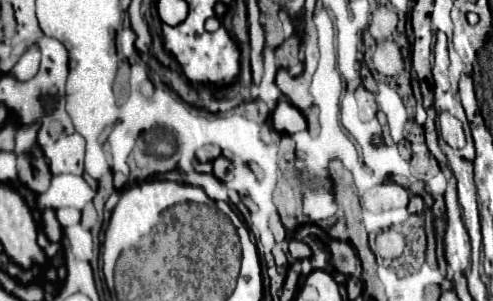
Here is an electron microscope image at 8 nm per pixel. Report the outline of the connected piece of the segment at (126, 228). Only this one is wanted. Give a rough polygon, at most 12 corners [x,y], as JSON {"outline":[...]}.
{"outline":[[173,181],[131,185],[111,213],[103,275],[113,281],[121,249],[151,233],[179,201],[213,203],[203,189]]}

